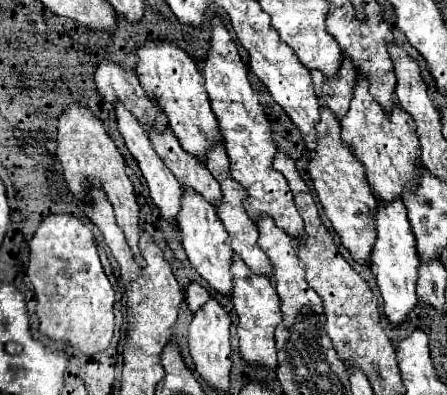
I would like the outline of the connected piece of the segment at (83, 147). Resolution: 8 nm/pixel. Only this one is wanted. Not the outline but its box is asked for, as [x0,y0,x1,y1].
[56,103,138,259]

